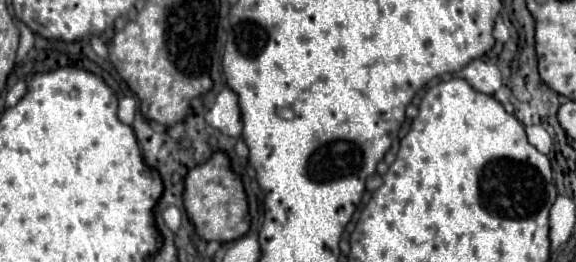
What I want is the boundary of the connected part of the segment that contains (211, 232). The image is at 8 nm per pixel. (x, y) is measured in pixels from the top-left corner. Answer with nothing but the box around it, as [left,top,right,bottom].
[183,152,251,244]

